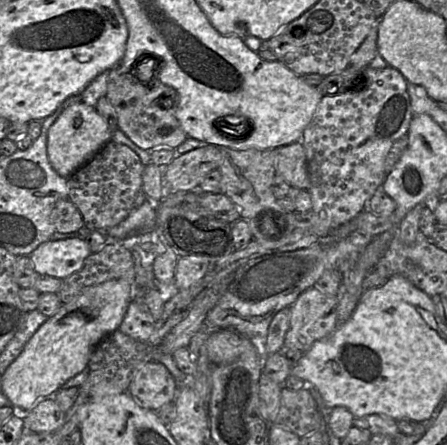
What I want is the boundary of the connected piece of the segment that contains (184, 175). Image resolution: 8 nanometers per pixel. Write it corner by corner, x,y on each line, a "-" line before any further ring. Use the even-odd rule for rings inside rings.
206,145
184,154
177,154
167,165
165,181
167,194
177,191
198,190
203,178
222,163
222,149

